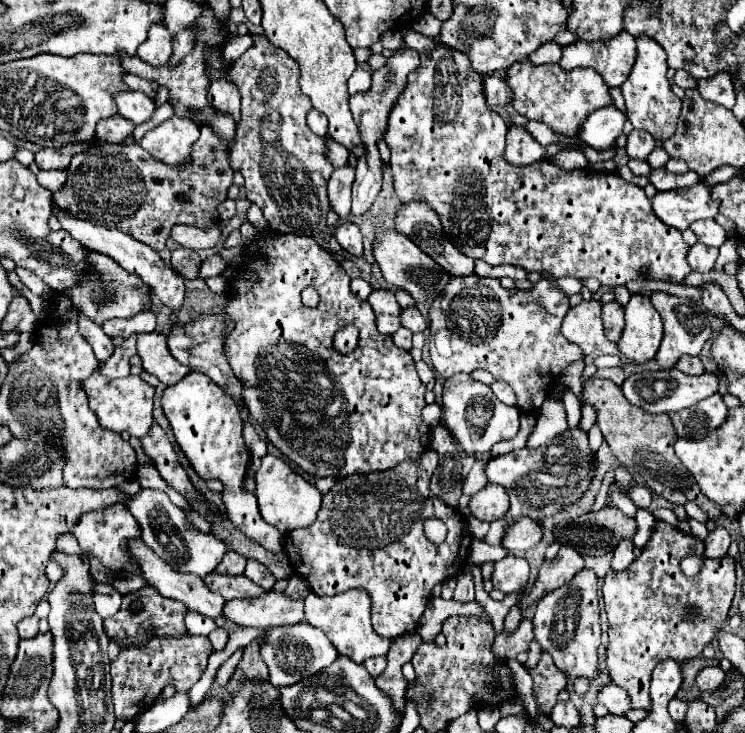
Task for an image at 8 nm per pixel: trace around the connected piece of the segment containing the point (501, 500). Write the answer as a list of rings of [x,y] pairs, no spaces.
[[[488,484],[480,492],[476,492],[470,500],[472,516],[476,516],[482,522],[492,522],[502,518],[508,508],[510,508],[508,494],[498,484]]]

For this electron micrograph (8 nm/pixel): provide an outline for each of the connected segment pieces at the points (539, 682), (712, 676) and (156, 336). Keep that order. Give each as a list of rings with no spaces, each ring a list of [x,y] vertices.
[[[550,656],[540,658],[538,666],[532,670],[532,678],[534,678],[534,696],[538,706],[542,706],[542,710],[546,714],[550,714],[552,706],[556,704],[556,696],[562,688],[566,688],[566,676],[556,668],[556,664],[552,664]]]
[[[706,666],[698,676],[696,676],[696,684],[700,690],[714,690],[718,688],[722,682],[726,680],[726,674],[720,666]]]
[[[152,332],[152,334],[138,334],[138,354],[142,358],[142,368],[166,386],[178,384],[190,370],[172,358],[166,342],[166,334]]]

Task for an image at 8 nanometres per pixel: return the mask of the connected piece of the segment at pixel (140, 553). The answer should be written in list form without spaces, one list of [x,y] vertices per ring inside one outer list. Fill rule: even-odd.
[[[134,540],[130,544],[132,548],[132,554],[136,554],[136,560],[140,560],[142,568],[144,568],[144,578],[148,580],[148,584],[152,584],[162,596],[168,596],[168,598],[176,598],[176,600],[182,600],[190,610],[194,612],[200,612],[208,618],[218,618],[222,616],[222,610],[224,610],[224,604],[226,600],[220,596],[220,594],[214,594],[210,592],[206,586],[204,586],[204,580],[198,578],[198,576],[184,576],[180,572],[174,572],[172,568],[168,568],[168,564],[164,564],[164,560],[160,560],[142,540]]]

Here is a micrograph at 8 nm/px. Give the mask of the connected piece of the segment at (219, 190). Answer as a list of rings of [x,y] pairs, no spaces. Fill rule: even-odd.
[[[208,124],[200,126],[192,168],[166,168],[166,164],[152,160],[152,156],[134,142],[100,142],[94,148],[76,154],[66,172],[66,184],[52,194],[52,200],[60,210],[92,224],[116,228],[134,240],[148,244],[156,252],[166,248],[166,240],[178,224],[208,228],[218,222],[216,210],[228,198],[234,174],[228,164],[226,140],[222,140]]]

